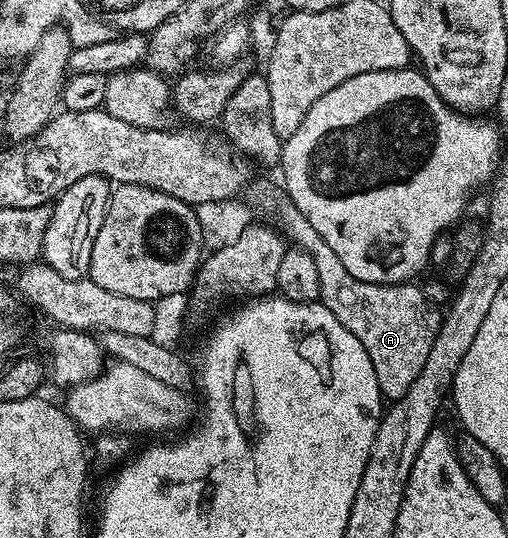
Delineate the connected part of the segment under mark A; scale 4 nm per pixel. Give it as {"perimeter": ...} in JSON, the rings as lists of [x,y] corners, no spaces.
{"perimeter":[[[273,185],[267,186],[265,193],[254,195],[254,203],[267,216],[273,217],[269,218],[272,224],[279,227],[280,232],[296,248],[307,251],[307,255],[311,255],[311,259],[315,259],[315,267],[319,274],[320,304],[325,305],[327,311],[331,311],[331,315],[335,315],[335,319],[339,319],[339,323],[343,323],[343,327],[347,327],[347,331],[351,331],[351,335],[355,335],[355,339],[359,339],[359,343],[363,343],[363,351],[367,351],[367,355],[371,358],[371,367],[375,367],[375,379],[381,388],[382,398],[401,397],[407,391],[407,387],[411,387],[411,383],[415,383],[419,371],[423,371],[423,363],[427,363],[427,355],[431,355],[435,335],[441,326],[442,310],[424,297],[420,284],[380,285],[355,279],[355,275],[351,275],[351,271],[347,271],[347,267],[343,267],[339,255],[335,255],[335,251],[331,251],[331,247],[327,247],[327,243],[323,243],[319,231],[315,231],[315,227],[311,227],[311,223],[307,223],[307,215],[303,215],[303,211],[299,211],[299,207],[295,207],[289,194],[278,186],[277,189]]]}

